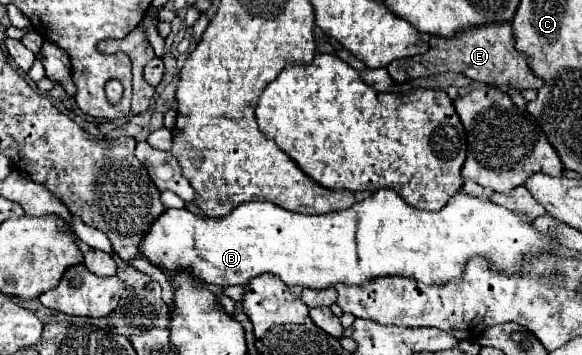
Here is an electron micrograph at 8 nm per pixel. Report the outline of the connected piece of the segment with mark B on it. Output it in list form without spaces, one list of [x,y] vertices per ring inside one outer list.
[[[379,189],[365,201],[355,203],[351,209],[325,213],[325,215],[301,215],[287,209],[279,209],[275,203],[243,203],[225,217],[195,215],[187,209],[165,209],[155,223],[151,223],[147,235],[139,243],[139,251],[167,273],[187,271],[201,283],[217,287],[245,285],[257,275],[273,273],[283,279],[289,287],[301,285],[309,289],[325,289],[335,283],[359,285],[383,275],[413,277],[421,283],[447,283],[463,277],[465,263],[475,255],[485,255],[497,271],[507,275],[519,273],[525,255],[551,253],[547,245],[555,241],[551,235],[533,229],[533,223],[519,219],[519,215],[491,203],[487,197],[471,197],[463,191],[453,195],[449,203],[437,211],[421,211],[407,205],[393,189]]]

